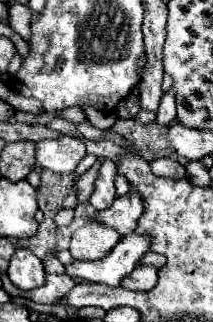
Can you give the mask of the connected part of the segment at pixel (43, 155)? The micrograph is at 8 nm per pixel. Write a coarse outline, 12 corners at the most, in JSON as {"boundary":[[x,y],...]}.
{"boundary":[[73,137],[43,139],[36,165],[59,175],[73,173],[85,143]]}

